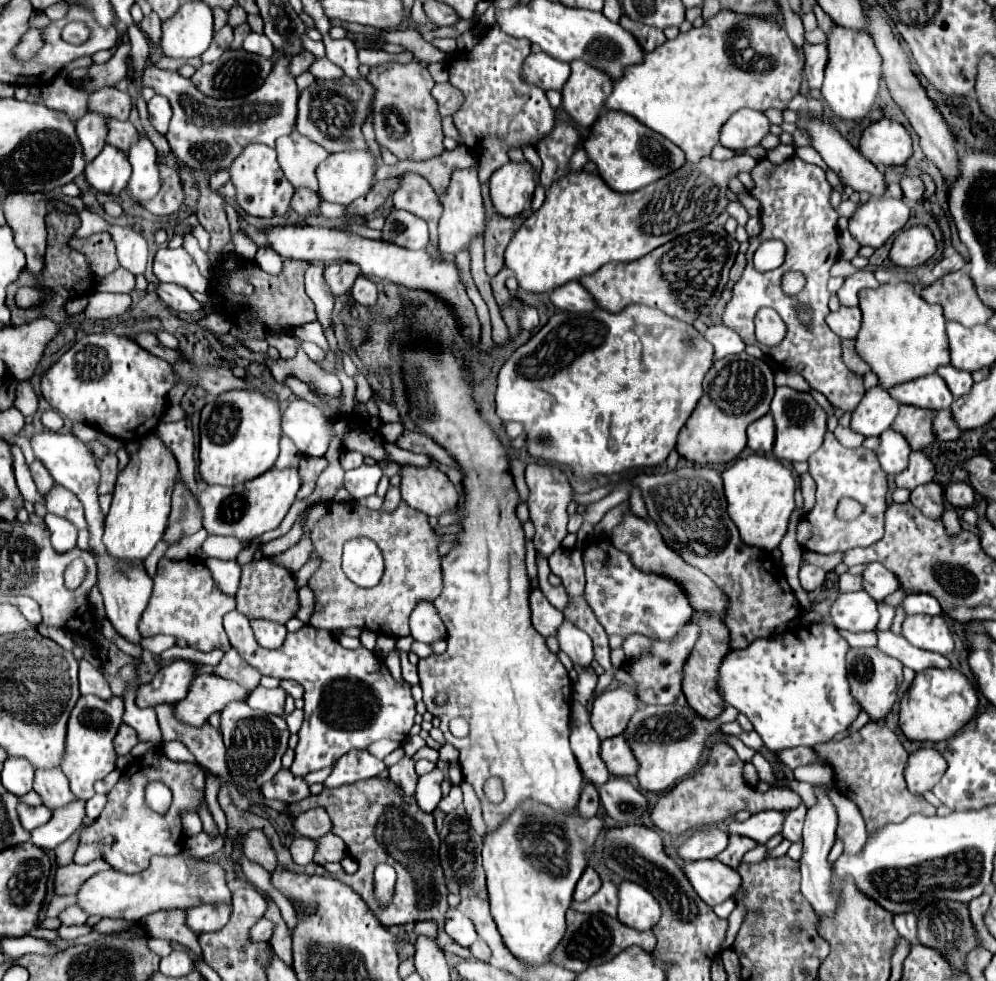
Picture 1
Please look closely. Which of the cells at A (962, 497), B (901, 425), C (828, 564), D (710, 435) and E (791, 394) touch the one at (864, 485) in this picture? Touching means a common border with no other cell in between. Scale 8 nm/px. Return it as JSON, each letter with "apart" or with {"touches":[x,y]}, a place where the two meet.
{"A":"apart","B":"apart","C":{"touches":[821,553]},"D":"apart","E":{"touches":[818,448]}}

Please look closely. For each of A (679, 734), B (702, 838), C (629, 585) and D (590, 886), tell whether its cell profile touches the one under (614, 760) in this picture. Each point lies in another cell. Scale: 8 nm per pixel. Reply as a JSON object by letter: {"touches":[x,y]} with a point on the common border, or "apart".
{"A":{"touches":[633,752]},"B":"apart","C":"apart","D":"apart"}

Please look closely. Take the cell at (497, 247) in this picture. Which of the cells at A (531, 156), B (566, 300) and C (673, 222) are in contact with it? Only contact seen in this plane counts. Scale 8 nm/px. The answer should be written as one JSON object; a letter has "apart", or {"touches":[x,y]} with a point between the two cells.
{"A":"apart","B":"apart","C":{"touches":[512,238]}}

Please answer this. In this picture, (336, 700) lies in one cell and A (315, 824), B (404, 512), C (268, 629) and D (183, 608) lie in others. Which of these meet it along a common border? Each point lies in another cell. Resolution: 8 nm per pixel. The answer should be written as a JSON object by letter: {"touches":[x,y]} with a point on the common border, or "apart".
{"A":"apart","B":{"touches":[320,628]},"C":{"touches":[258,642]},"D":{"touches":[225,629]}}

